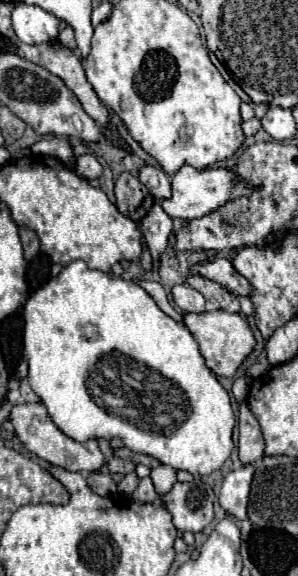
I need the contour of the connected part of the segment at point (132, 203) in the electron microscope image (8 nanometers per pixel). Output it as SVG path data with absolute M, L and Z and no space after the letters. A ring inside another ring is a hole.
M122 172L118 176L114 192L116 192L118 210L134 222L142 220L154 204L148 188L136 176L132 176L130 172Z

